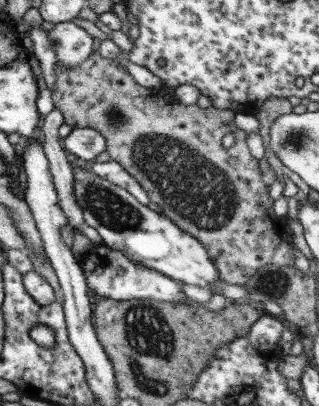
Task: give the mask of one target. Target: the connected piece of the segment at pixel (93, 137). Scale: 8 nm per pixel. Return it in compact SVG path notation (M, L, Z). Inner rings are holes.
M93 128L71 129L71 132L60 140L62 148L81 160L93 160L105 150L106 142L101 133Z

